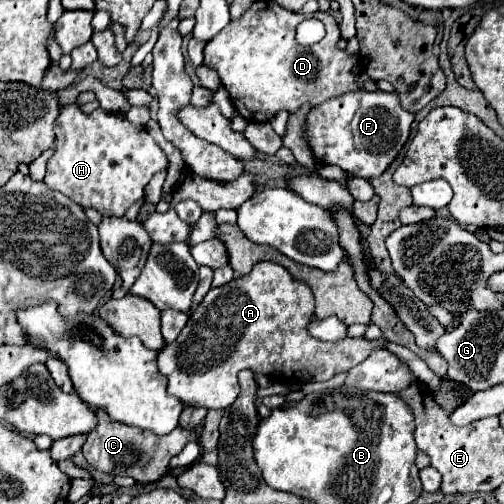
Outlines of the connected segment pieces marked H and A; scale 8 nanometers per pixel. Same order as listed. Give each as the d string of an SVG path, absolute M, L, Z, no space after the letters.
M76 104L64 106L60 116L54 124L56 152L46 164L46 176L44 182L52 190L58 190L66 194L70 200L78 202L84 208L94 208L102 216L124 216L128 208L144 198L144 188L150 182L150 178L162 170L166 170L168 160L166 154L158 148L154 138L146 132L142 126L130 124L124 114L112 114L102 108L94 110L92 114L84 114Z
M258 262L254 264L252 272L232 282L210 288L208 294L202 298L202 304L190 312L188 324L178 334L178 338L166 344L158 352L158 370L170 382L170 394L176 396L182 404L192 408L226 408L230 406L238 392L238 372L250 368L254 372L266 374L278 382L324 382L332 376L350 370L352 366L360 364L370 352L378 348L386 348L386 340L366 340L366 338L344 338L338 342L324 342L308 334L308 324L314 320L314 296L312 290L306 288L304 282L294 280L286 268L272 264L272 262Z

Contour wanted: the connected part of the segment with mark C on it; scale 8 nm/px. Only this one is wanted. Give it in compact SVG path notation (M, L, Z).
M96 412L98 414L98 428L88 434L82 454L86 462L100 472L108 472L114 476L132 476L136 482L154 482L160 476L166 474L168 462L172 456L176 456L184 444L194 436L194 432L182 432L182 428L174 428L174 432L166 436L154 436L152 432L142 432L138 428L130 428L126 424L118 424L106 416L106 412Z

